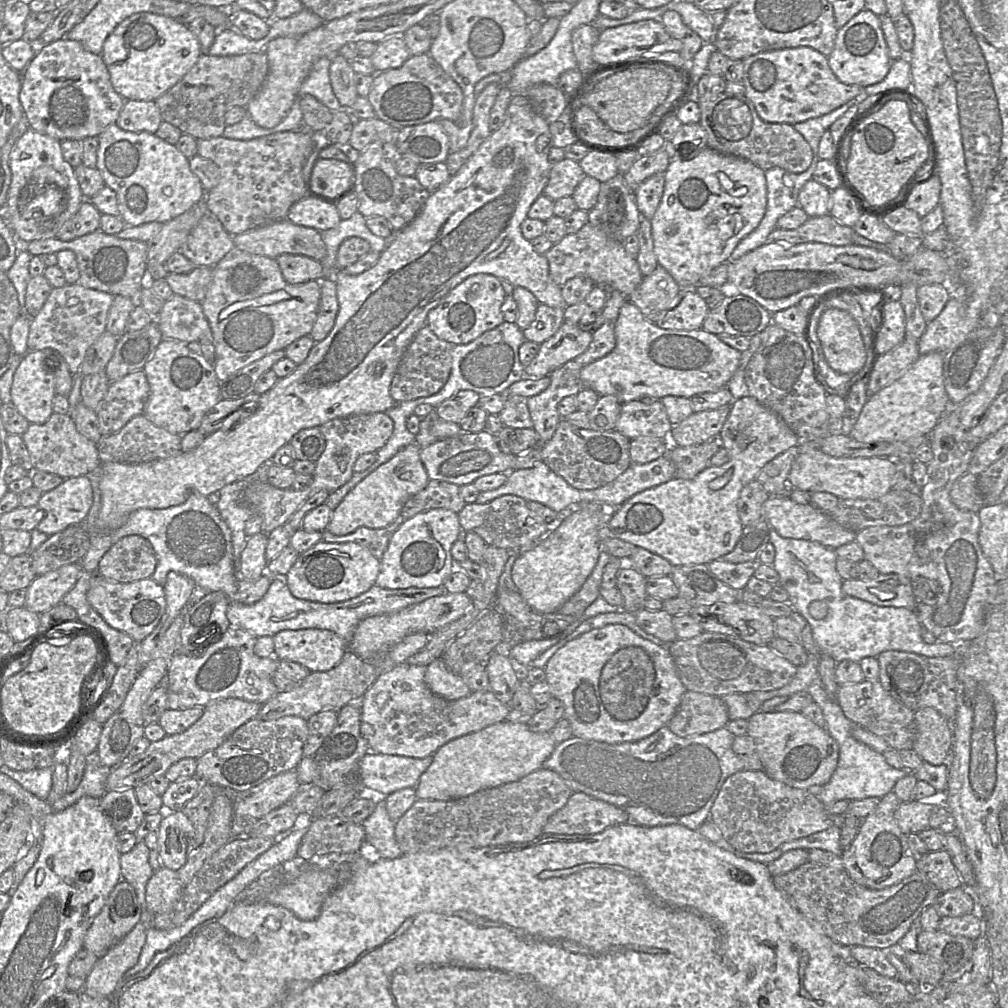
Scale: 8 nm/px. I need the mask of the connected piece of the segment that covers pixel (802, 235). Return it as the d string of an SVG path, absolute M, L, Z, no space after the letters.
M831 215L810 217L803 225L794 230L775 228L769 241L781 244L823 243L832 246L854 244L855 230L840 224Z

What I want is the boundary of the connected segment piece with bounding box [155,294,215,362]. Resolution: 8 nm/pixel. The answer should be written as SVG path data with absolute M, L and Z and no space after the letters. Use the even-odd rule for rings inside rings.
M174 294L163 302L162 309L155 319L164 338L186 342L192 351L210 362L214 361L213 334L199 302Z

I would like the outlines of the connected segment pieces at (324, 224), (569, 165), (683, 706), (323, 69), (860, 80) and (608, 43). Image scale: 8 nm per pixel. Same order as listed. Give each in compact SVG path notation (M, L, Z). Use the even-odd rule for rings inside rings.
M307 195L290 207L286 218L297 225L314 228L319 232L332 229L341 221L336 205Z
M564 158L552 165L543 194L553 201L572 197L576 187L586 176L579 162Z
M686 690L668 726L676 735L688 737L726 727L728 722L728 708L720 697Z
M321 57L314 62L307 78L302 83L299 96L311 95L332 112L339 111L341 104L335 97L329 77L331 57Z
M865 8L840 28L828 62L836 77L845 84L867 87L881 82L889 72L892 59L879 17Z
M646 19L600 30L592 49L592 58L595 63L608 63L645 53L680 52L682 47L682 42L667 32L660 20Z

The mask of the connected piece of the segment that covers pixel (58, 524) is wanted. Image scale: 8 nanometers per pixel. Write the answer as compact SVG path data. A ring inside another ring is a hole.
M83 475L64 479L59 486L43 493L37 506L44 512L44 518L36 528L48 536L83 524L92 506L89 477Z

